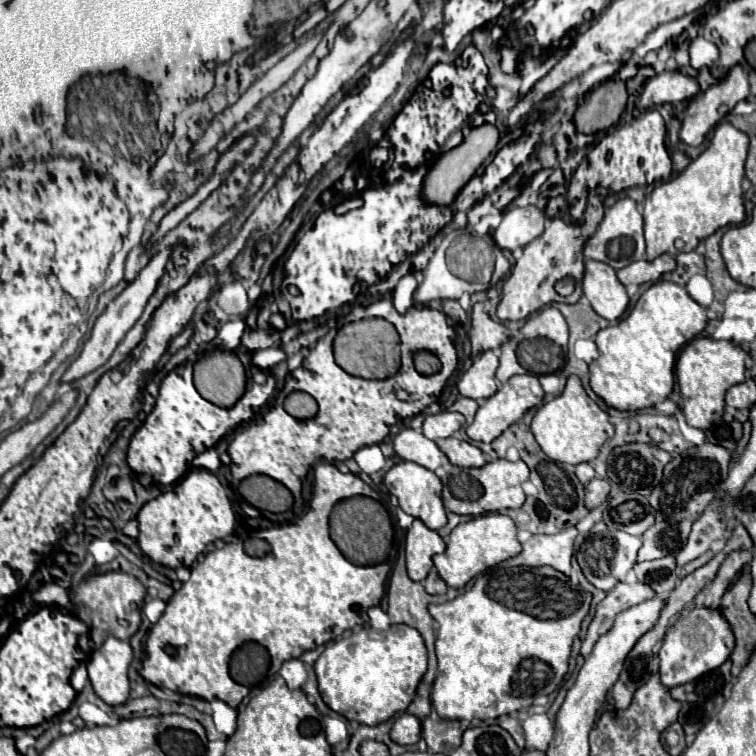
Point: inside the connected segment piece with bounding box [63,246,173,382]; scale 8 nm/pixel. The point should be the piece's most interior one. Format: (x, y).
(121, 314)

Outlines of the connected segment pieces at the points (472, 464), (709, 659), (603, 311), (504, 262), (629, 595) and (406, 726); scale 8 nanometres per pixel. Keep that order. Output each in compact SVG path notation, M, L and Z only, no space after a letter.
M443 438L437 440L437 446L447 454L447 458L451 460L451 464L461 466L461 468L481 468L485 464L485 456L483 452L465 440L457 440L457 438Z
M695 606L689 610L687 616L675 620L675 624L669 628L661 644L661 650L659 650L661 684L665 688L687 684L697 676L719 668L729 658L733 648L735 648L733 630L729 628L729 622L721 616L721 612L705 606Z
M585 260L585 276L581 284L583 294L599 316L617 320L627 310L627 290L617 280L617 272L609 264L599 260Z
M495 248L495 254L497 254L497 260L495 260L495 272L493 272L493 286L509 272L509 268L511 268L511 264L509 264L509 260L503 256L503 252L499 250L499 248Z
M621 582L621 584L617 584L607 594L607 598L597 606L595 618L587 628L587 638L581 644L581 656L583 658L589 656L593 644L597 642L597 638L603 636L613 626L613 620L619 612L623 612L631 606L637 606L637 604L645 602L647 598L651 598L651 596L655 596L655 592L649 594L645 584L641 584L641 582Z
M401 714L391 728L391 740L397 744L417 744L421 740L421 720L413 714Z

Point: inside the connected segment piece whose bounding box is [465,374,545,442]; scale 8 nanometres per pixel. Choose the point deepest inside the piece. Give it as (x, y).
(521, 392)

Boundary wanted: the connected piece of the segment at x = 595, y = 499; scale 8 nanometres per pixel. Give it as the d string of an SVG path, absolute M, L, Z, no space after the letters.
M593 478L587 486L585 486L585 504L587 508L595 508L601 502L607 500L611 490L611 484L607 478Z

